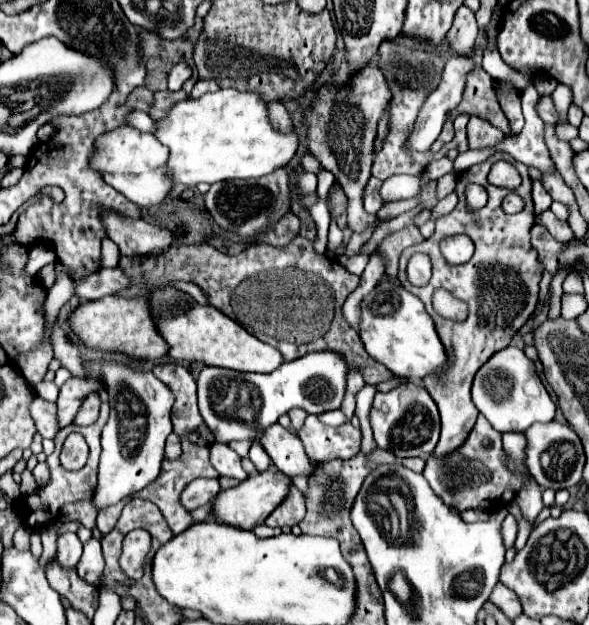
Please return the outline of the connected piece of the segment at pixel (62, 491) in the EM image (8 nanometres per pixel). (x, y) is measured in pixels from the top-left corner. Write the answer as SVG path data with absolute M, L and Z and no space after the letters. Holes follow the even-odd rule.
M104 395L102 409L100 409L100 417L98 417L98 421L96 421L94 425L90 425L90 427L81 427L70 424L62 429L62 433L58 433L58 439L54 439L54 441L56 441L56 451L48 457L48 465L50 465L50 471L52 471L52 479L50 479L50 483L48 483L46 487L38 489L36 493L32 493L32 495L24 497L24 501L22 501L22 503L18 503L18 511L20 511L20 515L22 515L22 519L26 521L26 525L28 525L28 527L38 529L38 527L42 527L46 521L56 519L56 517L58 517L58 513L60 513L60 507L62 507L64 503L92 498L94 487L96 487L98 457L100 457L100 433L102 433L102 427L106 425L106 421L108 421L108 413L110 413L110 407L108 407L108 397ZM70 433L80 433L80 435L84 435L84 439L86 439L86 443L88 443L88 447L90 447L90 457L88 457L88 463L86 463L80 471L68 471L68 469L64 469L64 467L60 465L60 459L58 459L58 457L60 457L62 443L64 443L64 439L66 439Z

